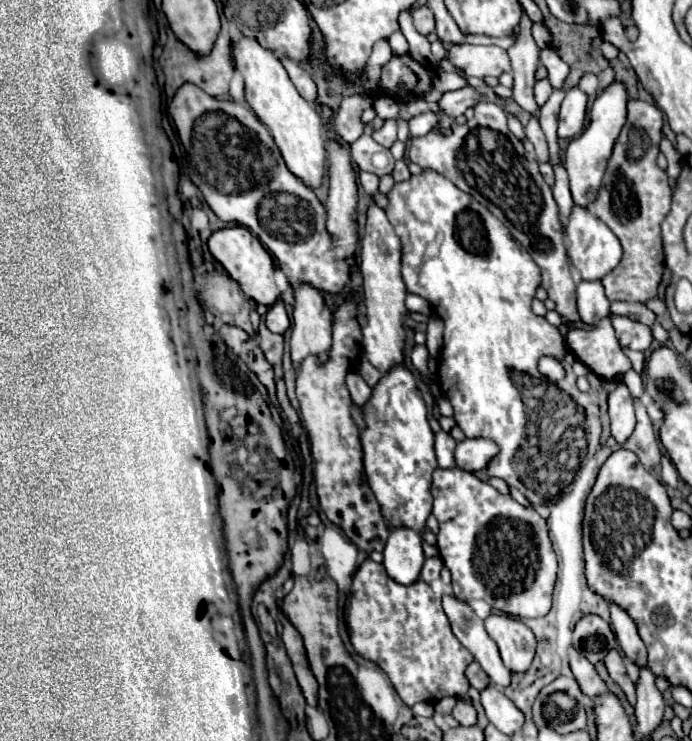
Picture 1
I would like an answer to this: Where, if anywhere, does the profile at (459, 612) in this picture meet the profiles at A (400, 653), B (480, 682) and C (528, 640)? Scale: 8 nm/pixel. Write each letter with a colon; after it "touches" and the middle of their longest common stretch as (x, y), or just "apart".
A: touches (453, 632)
B: touches (483, 670)
C: touches (491, 638)

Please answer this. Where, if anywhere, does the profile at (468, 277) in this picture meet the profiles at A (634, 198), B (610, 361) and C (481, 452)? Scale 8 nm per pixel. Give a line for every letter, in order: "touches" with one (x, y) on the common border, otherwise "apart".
A: apart
B: touches (565, 344)
C: touches (489, 439)

